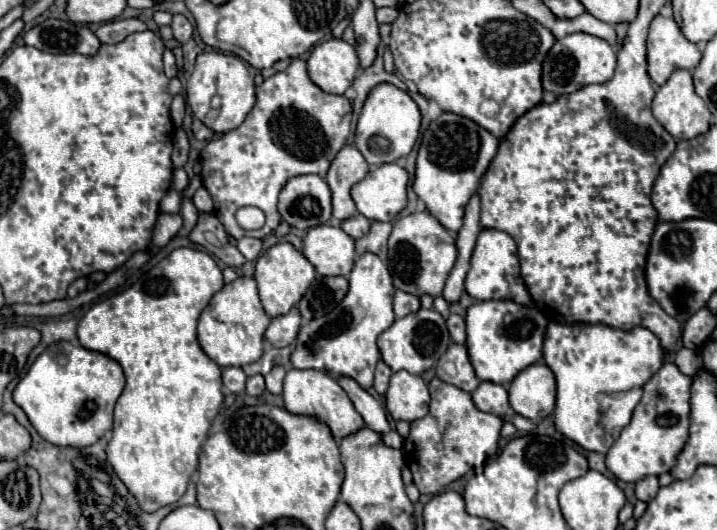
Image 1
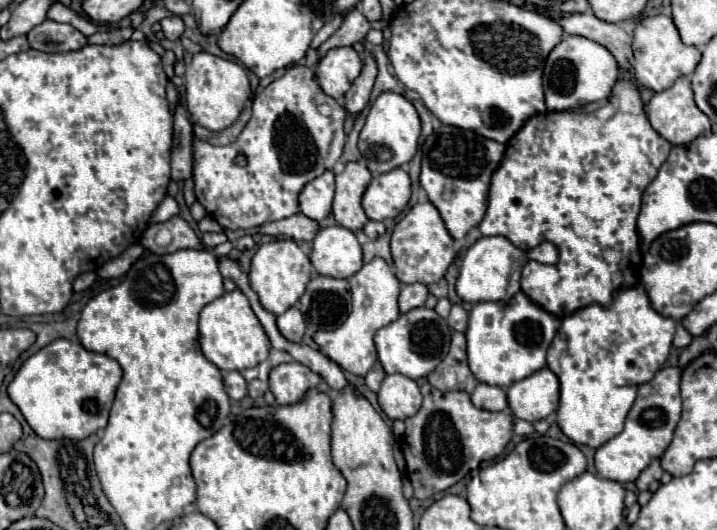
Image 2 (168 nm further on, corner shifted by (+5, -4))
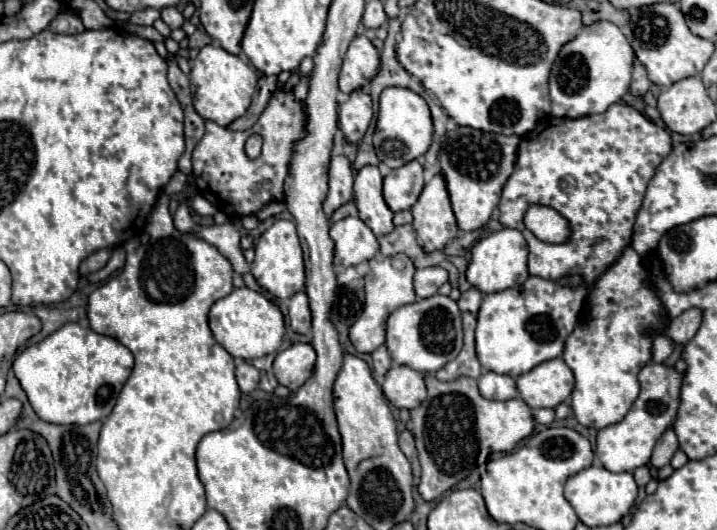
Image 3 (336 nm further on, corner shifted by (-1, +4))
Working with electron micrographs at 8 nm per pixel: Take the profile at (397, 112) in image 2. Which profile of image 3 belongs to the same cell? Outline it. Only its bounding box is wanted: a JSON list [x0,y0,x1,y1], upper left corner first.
[373,88,433,168]

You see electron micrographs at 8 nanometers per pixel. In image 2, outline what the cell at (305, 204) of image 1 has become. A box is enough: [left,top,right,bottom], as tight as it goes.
[299,170,335,222]

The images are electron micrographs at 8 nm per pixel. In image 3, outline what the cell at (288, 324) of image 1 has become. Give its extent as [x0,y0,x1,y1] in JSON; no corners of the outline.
[289,292,312,334]

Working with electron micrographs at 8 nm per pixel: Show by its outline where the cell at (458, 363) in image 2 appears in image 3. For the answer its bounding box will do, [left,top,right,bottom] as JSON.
[437,312,481,382]

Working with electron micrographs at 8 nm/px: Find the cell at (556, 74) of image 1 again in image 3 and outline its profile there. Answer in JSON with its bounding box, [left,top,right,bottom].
[549,20,633,118]

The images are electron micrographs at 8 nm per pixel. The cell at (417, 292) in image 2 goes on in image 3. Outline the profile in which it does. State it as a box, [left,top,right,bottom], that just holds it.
[413,268,447,298]

